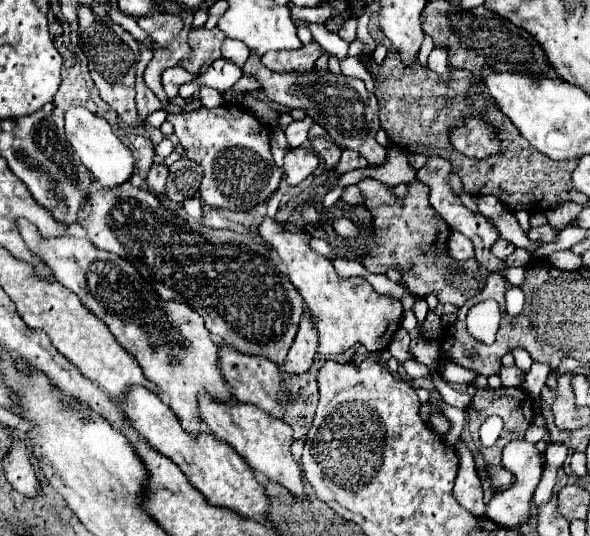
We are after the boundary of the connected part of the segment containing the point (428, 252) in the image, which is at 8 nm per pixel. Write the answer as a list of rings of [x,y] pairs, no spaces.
[[[362,179],[358,183],[362,189],[362,195],[366,197],[366,207],[370,211],[370,223],[366,225],[362,237],[364,237],[364,253],[362,253],[362,265],[370,273],[386,273],[390,267],[398,269],[402,273],[402,285],[416,297],[426,297],[434,293],[440,303],[452,303],[454,307],[462,307],[470,297],[478,295],[484,287],[484,279],[478,271],[476,261],[454,261],[448,255],[446,241],[450,227],[442,217],[438,217],[436,209],[428,201],[428,189],[420,181],[414,181],[410,185],[410,193],[404,201],[398,201],[388,185],[374,181],[374,179]]]

